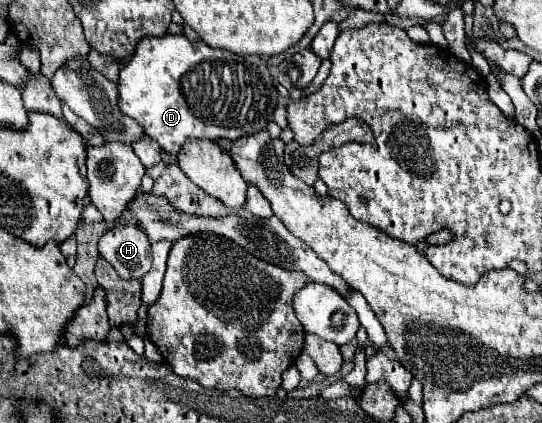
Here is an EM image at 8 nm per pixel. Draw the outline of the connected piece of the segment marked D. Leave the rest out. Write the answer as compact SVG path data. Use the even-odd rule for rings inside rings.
M171 33L165 37L147 37L137 43L133 57L121 65L117 91L117 103L123 115L135 119L145 129L145 133L155 139L167 153L177 153L187 137L239 139L243 135L263 131L277 105L277 89L271 81L263 57L241 57L225 49L213 49L203 41L193 43L185 35Z

